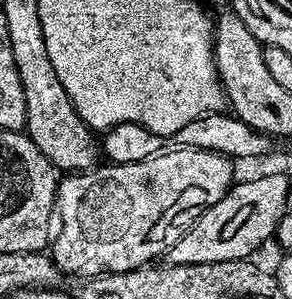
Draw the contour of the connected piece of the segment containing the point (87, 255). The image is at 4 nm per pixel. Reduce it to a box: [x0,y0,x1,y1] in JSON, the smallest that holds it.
[51,146,235,278]

